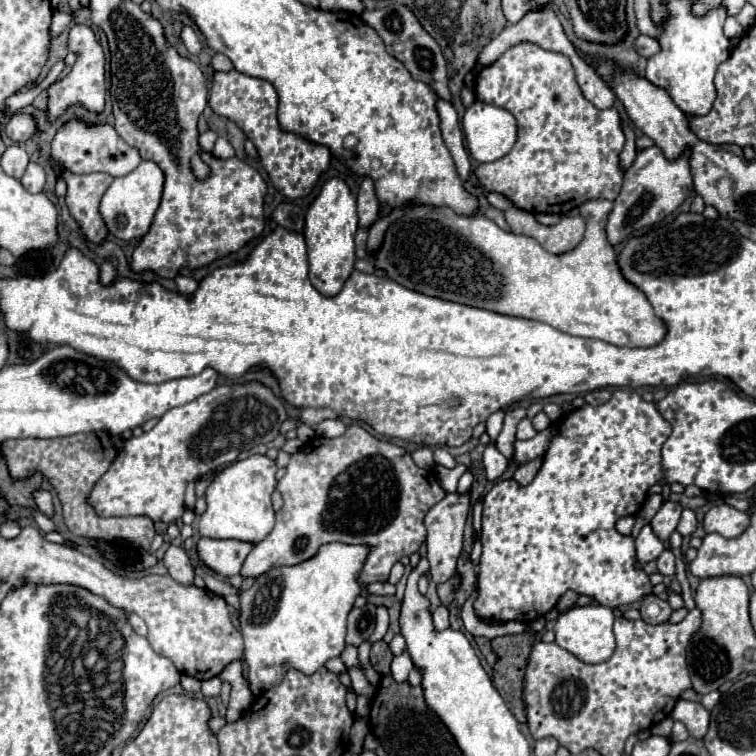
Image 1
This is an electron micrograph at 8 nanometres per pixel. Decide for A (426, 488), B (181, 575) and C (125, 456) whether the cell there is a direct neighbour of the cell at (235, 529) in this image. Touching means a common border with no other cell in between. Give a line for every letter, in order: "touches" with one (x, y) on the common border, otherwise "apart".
A: touches (270, 531)
B: apart
C: touches (226, 465)

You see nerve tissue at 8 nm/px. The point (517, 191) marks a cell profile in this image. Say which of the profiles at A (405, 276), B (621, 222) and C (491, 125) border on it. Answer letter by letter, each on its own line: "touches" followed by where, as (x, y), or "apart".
A: touches (596, 198)
B: touches (620, 187)
C: touches (516, 124)

